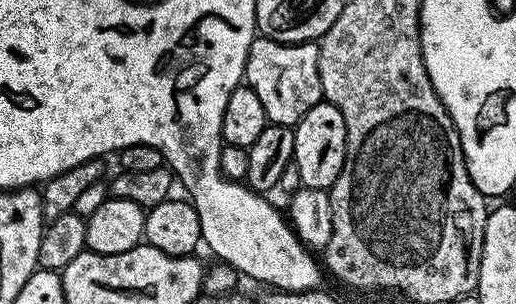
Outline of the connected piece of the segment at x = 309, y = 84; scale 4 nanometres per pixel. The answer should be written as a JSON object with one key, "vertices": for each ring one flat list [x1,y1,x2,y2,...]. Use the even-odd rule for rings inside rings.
{"vertices":[[257,38,248,51,248,61,244,67,247,87,258,94,262,110,266,110,273,124,295,126,306,114,306,110,321,103,320,79,318,78,319,43,280,44,277,40]]}

